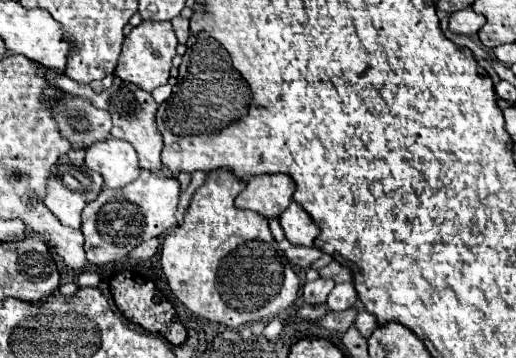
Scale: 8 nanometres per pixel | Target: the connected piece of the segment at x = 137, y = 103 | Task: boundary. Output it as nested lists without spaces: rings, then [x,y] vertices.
[[[52,73],[47,75],[48,79],[54,83],[57,87],[61,87],[63,91],[67,93],[73,93],[73,95],[83,95],[87,97],[95,107],[99,109],[105,109],[111,113],[113,117],[113,129],[111,129],[111,135],[117,137],[117,139],[123,139],[123,141],[129,141],[137,155],[139,155],[139,167],[141,169],[151,169],[151,171],[163,171],[165,175],[171,175],[169,169],[163,167],[159,155],[161,155],[161,147],[163,147],[163,139],[155,127],[155,111],[157,111],[157,103],[155,99],[151,97],[151,93],[139,89],[137,85],[133,83],[119,83],[119,85],[113,85],[109,87],[107,91],[95,95],[91,91],[89,85],[81,85],[81,83],[75,83],[73,79],[69,79],[67,75],[61,73],[59,76],[54,76]]]

